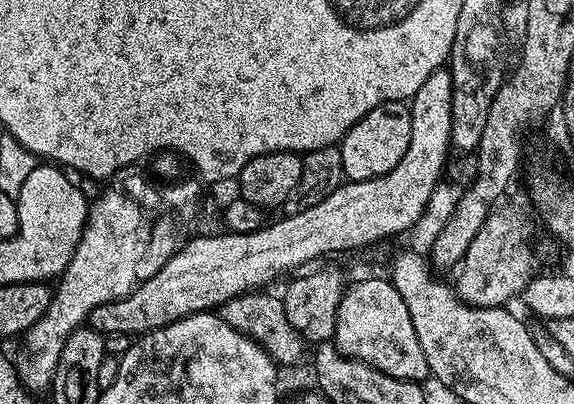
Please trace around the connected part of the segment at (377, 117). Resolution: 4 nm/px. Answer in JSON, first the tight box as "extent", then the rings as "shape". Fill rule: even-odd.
{"extent":[339,100,411,180],"shape":[[[388,100],[375,110],[366,113],[351,130],[342,138],[339,145],[342,152],[342,170],[344,179],[351,180],[370,180],[379,178],[395,166],[399,166],[399,158],[407,154],[411,146],[411,114],[409,104],[404,100]]]}

